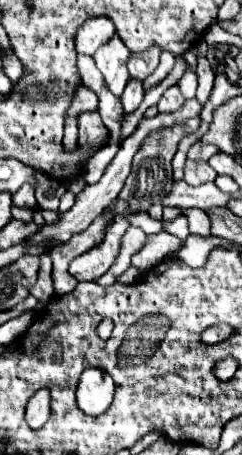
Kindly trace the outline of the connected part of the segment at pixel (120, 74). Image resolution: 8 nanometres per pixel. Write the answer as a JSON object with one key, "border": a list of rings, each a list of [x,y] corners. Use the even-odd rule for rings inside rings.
{"border":[[[118,34],[94,54],[96,66],[102,72],[106,84],[108,84],[108,90],[114,96],[122,96],[122,92],[130,80],[130,74],[126,68],[128,58],[130,58],[130,50],[124,46],[124,42],[120,40]]]}

